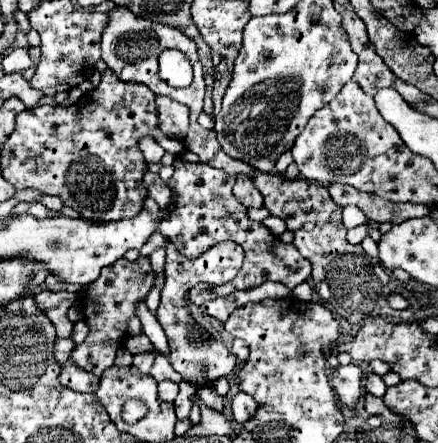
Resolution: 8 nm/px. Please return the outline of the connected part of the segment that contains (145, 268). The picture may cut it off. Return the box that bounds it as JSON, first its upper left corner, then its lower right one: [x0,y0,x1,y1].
[70,257,154,377]

